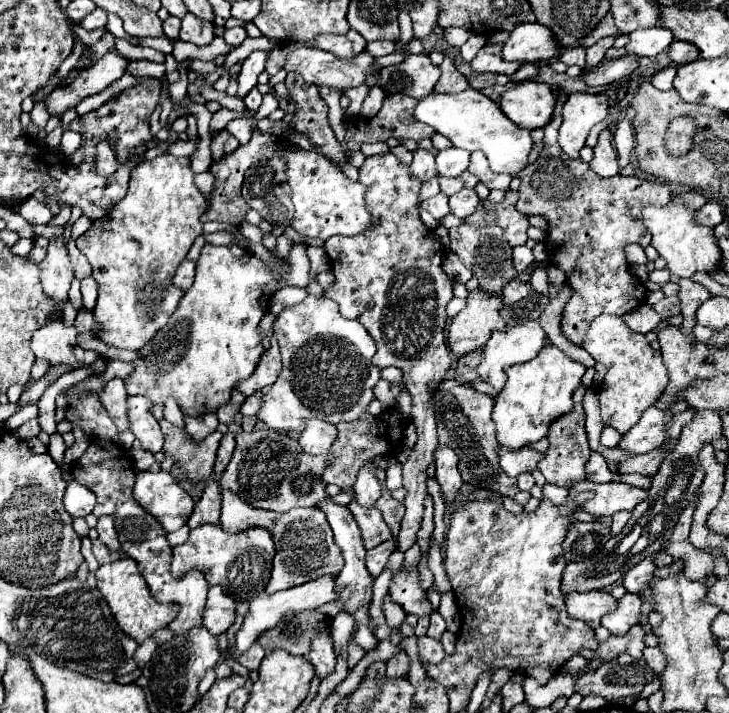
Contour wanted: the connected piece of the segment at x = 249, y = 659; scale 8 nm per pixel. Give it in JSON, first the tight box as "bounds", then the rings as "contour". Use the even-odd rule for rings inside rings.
{"bounds":[239,644,265,670],"contour":[[[253,644],[247,654],[243,654],[243,658],[239,658],[239,664],[245,666],[247,670],[257,670],[261,660],[265,658],[265,650],[259,646],[259,644]]]}

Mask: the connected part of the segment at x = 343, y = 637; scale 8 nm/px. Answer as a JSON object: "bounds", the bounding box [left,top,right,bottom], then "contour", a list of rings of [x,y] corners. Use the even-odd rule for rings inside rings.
{"bounds":[331,612,355,650],"contour":[[[339,612],[333,618],[333,634],[331,636],[333,636],[333,642],[339,644],[339,648],[343,648],[343,650],[347,650],[347,640],[353,632],[353,624],[355,624],[355,620],[347,612]]]}

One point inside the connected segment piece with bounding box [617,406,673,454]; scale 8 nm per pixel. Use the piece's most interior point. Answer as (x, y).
(649, 433)

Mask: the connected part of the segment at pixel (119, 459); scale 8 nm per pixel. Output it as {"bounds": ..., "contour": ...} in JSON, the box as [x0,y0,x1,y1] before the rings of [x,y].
{"bounds":[71,442,209,634],"contour":[[[101,442],[97,446],[89,446],[85,454],[71,466],[71,472],[79,484],[89,488],[97,496],[97,506],[93,510],[95,516],[113,516],[115,528],[119,534],[121,548],[127,556],[131,556],[145,582],[149,584],[149,590],[153,598],[161,604],[179,604],[181,612],[175,622],[169,624],[169,630],[173,634],[185,634],[187,630],[201,628],[203,626],[203,610],[207,600],[209,584],[203,578],[199,570],[187,572],[181,580],[175,580],[169,572],[171,568],[171,546],[165,538],[165,532],[161,524],[147,514],[133,498],[133,482],[135,482],[135,470],[131,468],[129,458],[123,454],[123,448],[113,442]]]}

